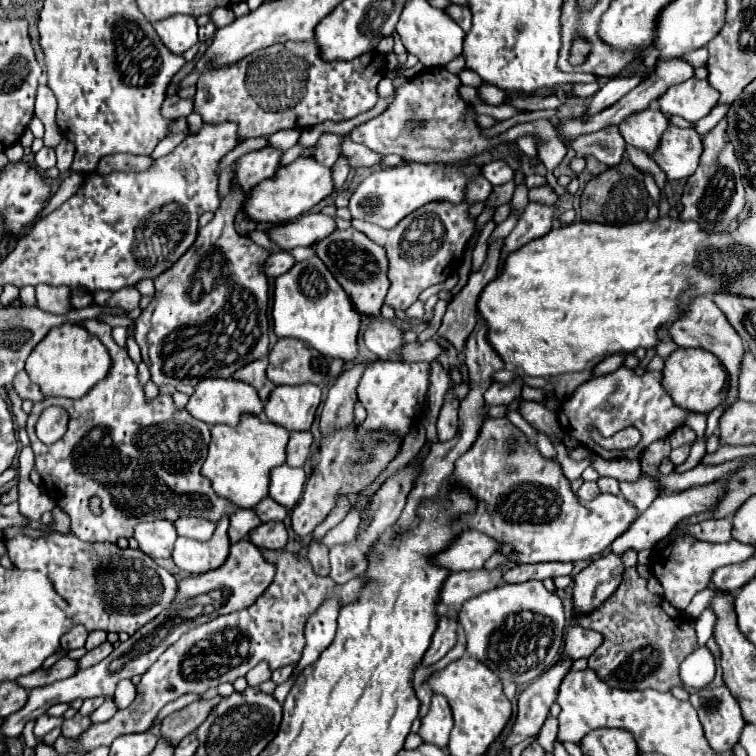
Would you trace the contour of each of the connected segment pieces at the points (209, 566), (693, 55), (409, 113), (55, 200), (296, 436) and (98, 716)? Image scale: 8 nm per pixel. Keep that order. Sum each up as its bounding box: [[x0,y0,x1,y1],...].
[[173,516,231,574],[683,46,707,68],[351,68,569,196],[40,174,83,218],[287,432,313,468],[89,698,117,724]]

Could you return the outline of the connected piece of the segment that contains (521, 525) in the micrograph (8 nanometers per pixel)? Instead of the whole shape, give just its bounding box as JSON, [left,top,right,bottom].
[449,418,639,564]

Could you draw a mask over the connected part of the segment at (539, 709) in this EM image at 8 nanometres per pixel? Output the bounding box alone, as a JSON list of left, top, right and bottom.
[503,660,571,748]

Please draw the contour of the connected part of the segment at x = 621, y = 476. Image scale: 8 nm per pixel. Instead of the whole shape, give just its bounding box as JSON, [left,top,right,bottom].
[593,456,641,482]

